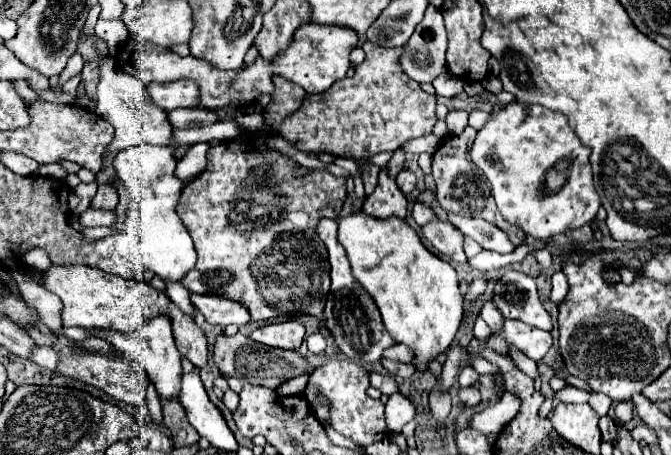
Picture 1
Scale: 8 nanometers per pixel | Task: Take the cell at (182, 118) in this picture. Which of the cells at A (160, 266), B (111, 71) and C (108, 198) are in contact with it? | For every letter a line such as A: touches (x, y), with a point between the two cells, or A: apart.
A: touches (185, 127)
B: touches (170, 122)
C: apart

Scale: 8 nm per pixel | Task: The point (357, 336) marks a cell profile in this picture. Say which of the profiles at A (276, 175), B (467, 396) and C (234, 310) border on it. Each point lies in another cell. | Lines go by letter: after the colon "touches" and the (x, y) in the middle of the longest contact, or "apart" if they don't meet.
A: touches (327, 258)
B: apart
C: apart

